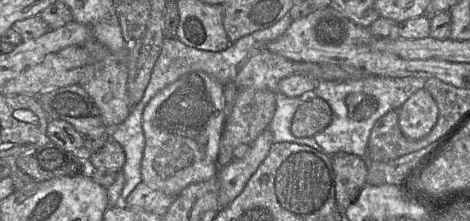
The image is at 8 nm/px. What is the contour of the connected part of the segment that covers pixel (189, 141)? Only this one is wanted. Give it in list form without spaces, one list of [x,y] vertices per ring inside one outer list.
[[[193,71],[166,86],[145,106],[141,177],[151,189],[175,198],[188,185],[218,176],[217,158],[225,122],[223,87],[213,76]]]

